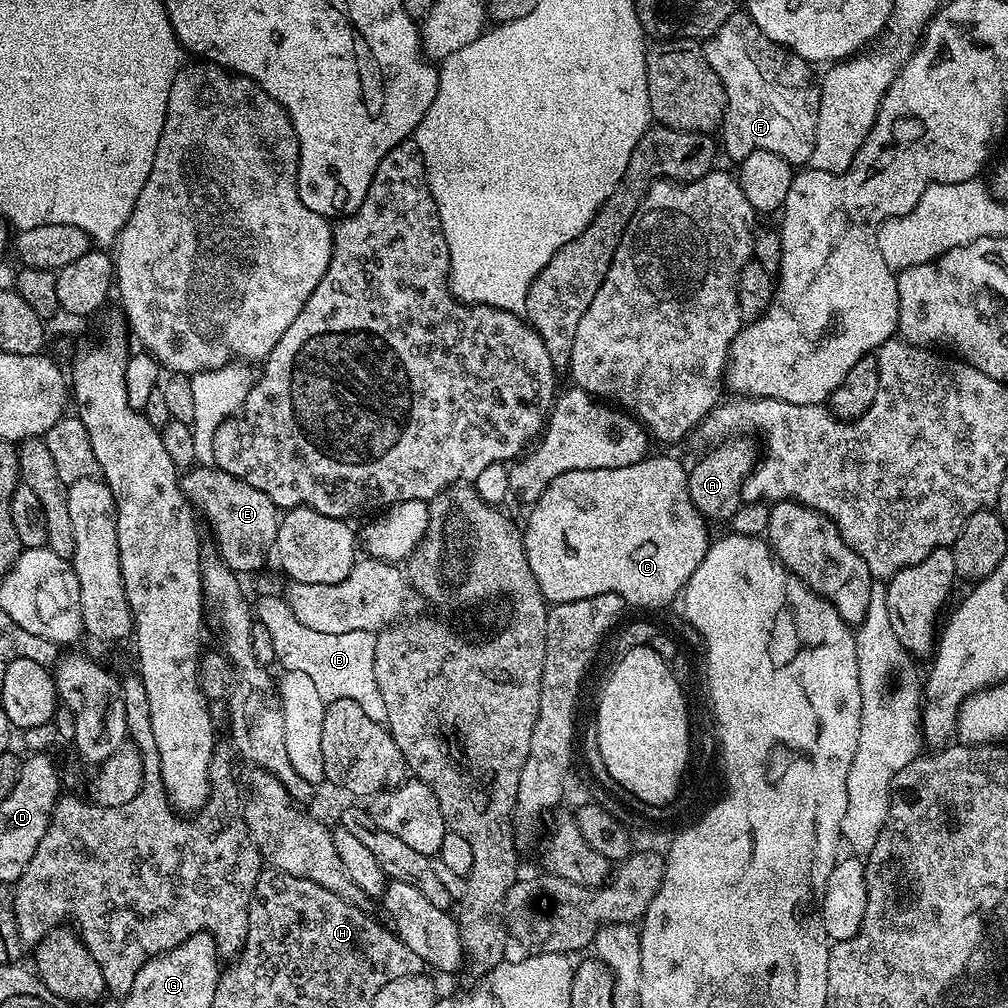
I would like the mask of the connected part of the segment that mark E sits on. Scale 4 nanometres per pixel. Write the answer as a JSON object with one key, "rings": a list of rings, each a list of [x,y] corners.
{"rings":[[[215,466],[187,469],[180,476],[180,490],[192,508],[208,519],[208,528],[216,539],[215,551],[233,572],[256,572],[270,560],[282,512],[262,490],[254,490],[250,482],[242,482],[242,478],[234,478],[234,474],[226,474],[226,470]]]}

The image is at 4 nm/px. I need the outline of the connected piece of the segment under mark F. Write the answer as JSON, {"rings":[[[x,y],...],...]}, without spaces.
{"rings":[[[736,11],[733,16],[726,18],[726,22],[722,22],[722,26],[714,35],[709,36],[702,44],[704,57],[706,62],[710,62],[710,66],[714,70],[714,74],[718,74],[718,78],[722,82],[722,86],[726,90],[726,98],[728,99],[728,109],[724,112],[724,122],[722,125],[722,133],[724,132],[724,144],[722,140],[722,152],[729,156],[733,162],[745,160],[750,154],[754,154],[754,150],[770,150],[774,154],[778,154],[782,158],[786,158],[789,164],[793,166],[804,166],[809,163],[811,155],[814,153],[815,144],[815,127],[818,126],[818,110],[820,86],[817,77],[812,77],[814,72],[813,65],[804,60],[798,54],[788,51],[787,48],[780,44],[775,44],[770,38],[766,38],[766,34],[762,34],[762,30],[758,30],[758,26],[743,11]]]}

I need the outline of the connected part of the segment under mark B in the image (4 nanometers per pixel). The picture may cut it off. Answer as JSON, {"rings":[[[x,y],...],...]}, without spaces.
{"rings":[[[264,596],[254,610],[259,623],[264,624],[270,633],[271,642],[274,643],[275,661],[281,663],[285,671],[309,675],[325,703],[338,698],[350,698],[358,702],[370,718],[380,723],[387,721],[386,704],[379,693],[374,675],[375,633],[351,631],[334,635],[313,630],[303,626],[302,622],[294,617],[283,597]]]}

